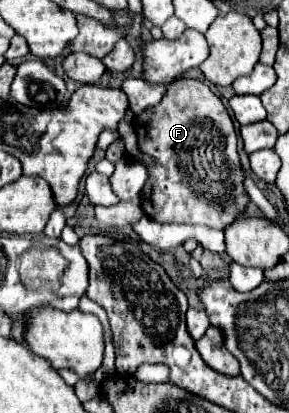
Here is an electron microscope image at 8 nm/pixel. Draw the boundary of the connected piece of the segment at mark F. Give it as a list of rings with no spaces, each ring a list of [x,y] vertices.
[[[193,79],[175,81],[161,103],[145,109],[133,121],[133,125],[139,139],[139,149],[157,159],[155,165],[147,165],[149,179],[141,195],[145,215],[159,223],[189,223],[225,229],[239,213],[245,211],[249,195],[243,189],[243,171],[237,155],[237,135],[233,131],[233,121],[223,101],[205,83]]]

